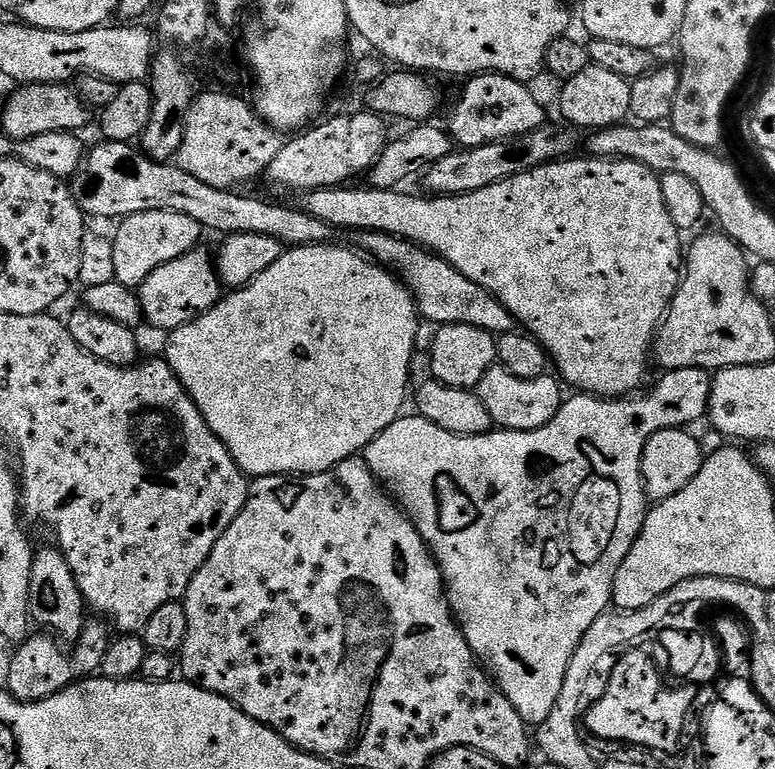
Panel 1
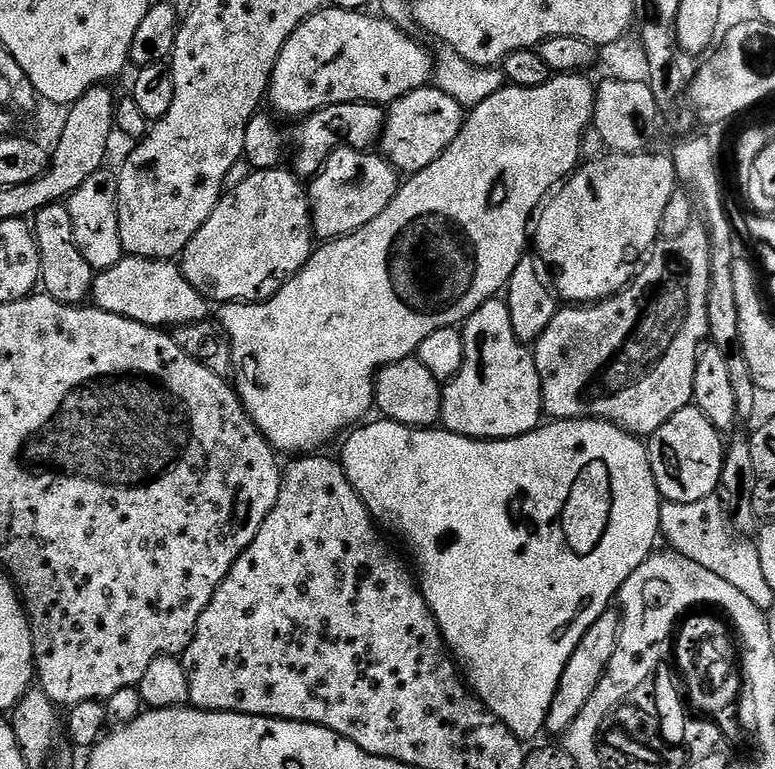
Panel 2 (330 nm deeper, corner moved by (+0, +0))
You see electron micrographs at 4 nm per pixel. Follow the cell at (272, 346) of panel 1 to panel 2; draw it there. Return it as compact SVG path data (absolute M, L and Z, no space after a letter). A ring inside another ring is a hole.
M556 74L542 86L501 88L467 113L458 138L454 138L454 142L450 142L447 150L434 162L430 162L426 170L411 173L405 179L408 181L405 184L403 181L397 187L396 197L390 202L390 206L386 206L386 210L382 210L382 214L378 214L374 222L362 226L362 230L349 236L321 243L302 266L300 273L291 276L270 299L258 304L233 302L219 309L218 323L227 332L232 347L230 376L234 381L236 395L244 403L244 408L248 411L249 418L255 422L257 430L268 439L277 453L315 453L323 449L320 448L323 444L330 443L339 432L347 433L353 426L359 425L365 419L363 416L368 411L373 411L376 399L375 378L379 369L387 364L415 357L418 346L422 346L423 340L430 338L434 330L463 325L464 321L472 317L474 310L478 310L478 306L499 297L507 289L508 279L514 274L518 262L525 259L524 247L527 244L529 247L530 244L530 225L533 223L534 213L549 199L553 189L567 180L581 163L580 139L585 129L591 125L592 111L596 105L596 88L586 77L584 74Z

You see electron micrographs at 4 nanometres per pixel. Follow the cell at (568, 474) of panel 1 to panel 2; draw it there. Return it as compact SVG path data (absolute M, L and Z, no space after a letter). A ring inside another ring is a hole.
M376 418L373 424L367 424L368 423L365 423L363 426L357 427L355 430L347 433L346 439L348 439L348 441L344 444L342 463L344 472L348 475L348 481L352 483L354 490L360 496L360 501L366 505L373 517L375 517L381 525L389 524L392 528L400 528L401 534L404 535L405 542L412 547L412 556L416 559L417 570L420 571L418 587L420 591L424 593L424 601L428 604L428 609L432 612L432 617L436 619L436 625L440 627L440 632L444 636L445 645L453 661L458 665L467 687L471 689L475 696L477 696L521 742L529 742L528 740L534 739L539 732L543 733L545 731L544 723L548 717L550 706L554 702L554 694L558 690L558 682L562 678L562 670L566 670L566 666L570 662L570 654L574 654L574 650L578 646L578 642L582 642L586 630L590 630L590 626L594 626L594 622L598 622L598 618L601 614L609 611L611 604L608 603L610 603L611 600L613 603L613 601L617 599L620 587L626 582L626 578L630 578L630 574L634 574L634 570L638 570L638 566L642 566L642 562L646 562L649 556L653 555L654 549L657 547L657 545L655 546L656 539L658 541L661 539L660 508L662 505L662 497L656 485L654 474L648 465L647 447L645 447L637 437L633 436L632 433L623 432L617 424L612 424L609 420L552 420L551 422L541 423L540 427L532 432L515 436L509 440L472 440L468 436L459 436L453 432L437 430L435 427L408 428L404 424L399 424L396 420L386 420L383 418Z

